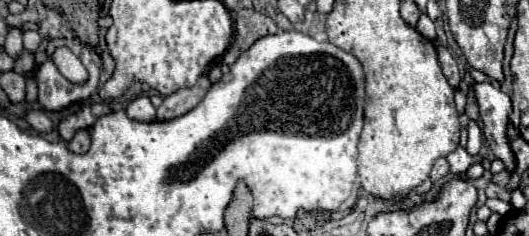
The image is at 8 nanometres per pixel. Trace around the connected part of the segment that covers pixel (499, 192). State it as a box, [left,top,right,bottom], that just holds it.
[486,182,510,202]

